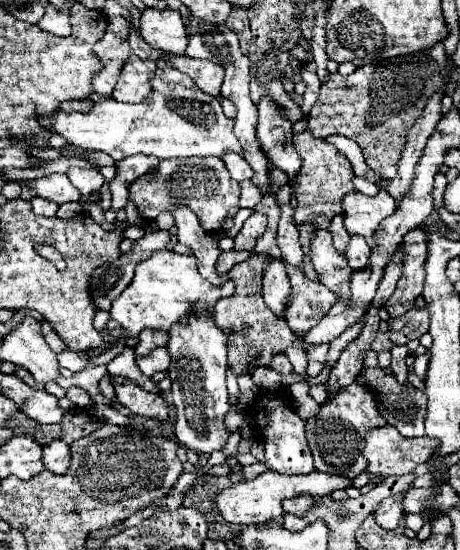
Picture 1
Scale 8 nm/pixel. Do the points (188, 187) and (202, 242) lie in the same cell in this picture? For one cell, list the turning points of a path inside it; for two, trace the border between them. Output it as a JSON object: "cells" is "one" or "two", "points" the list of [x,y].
{"cells":"two","points":[[170,212],[175,208],[175,205],[186,205],[196,214],[202,228],[209,233],[215,234]]}

